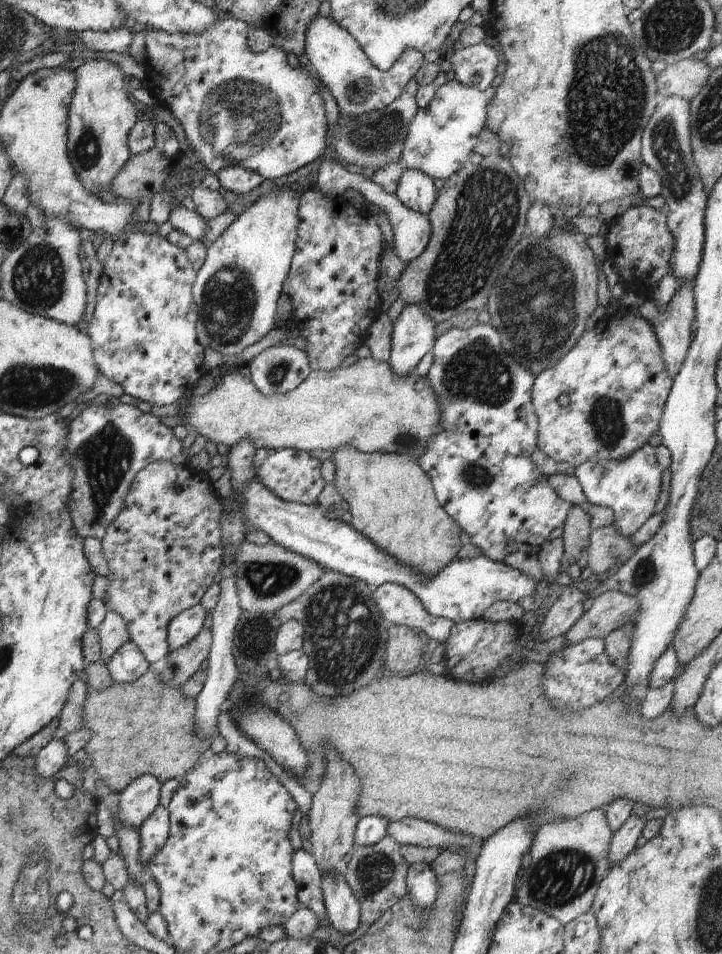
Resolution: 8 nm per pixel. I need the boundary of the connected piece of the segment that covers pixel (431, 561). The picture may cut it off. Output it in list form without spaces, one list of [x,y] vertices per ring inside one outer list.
[[[350,446],[332,452],[336,467],[333,483],[352,515],[350,526],[390,554],[398,564],[408,564],[426,576],[436,576],[456,559],[462,530],[437,502],[430,478],[406,455],[364,453]]]

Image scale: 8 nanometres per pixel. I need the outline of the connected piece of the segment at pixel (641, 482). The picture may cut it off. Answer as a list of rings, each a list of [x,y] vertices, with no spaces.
[[[648,443],[622,460],[587,461],[574,470],[586,499],[591,504],[611,508],[615,517],[614,528],[628,537],[632,537],[653,516],[660,496],[662,474],[655,448]]]

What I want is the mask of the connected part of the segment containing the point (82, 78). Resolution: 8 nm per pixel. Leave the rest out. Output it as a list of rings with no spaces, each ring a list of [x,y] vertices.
[[[108,60],[86,61],[74,70],[74,76],[76,88],[68,108],[67,156],[88,192],[109,197],[112,180],[132,156],[127,141],[138,121],[135,100],[130,100],[123,71]]]

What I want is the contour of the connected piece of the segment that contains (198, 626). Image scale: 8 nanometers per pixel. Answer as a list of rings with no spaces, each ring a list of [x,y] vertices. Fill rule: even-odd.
[[[201,603],[188,608],[185,612],[178,614],[168,626],[168,644],[170,644],[170,652],[186,646],[191,642],[203,628],[207,611]]]

